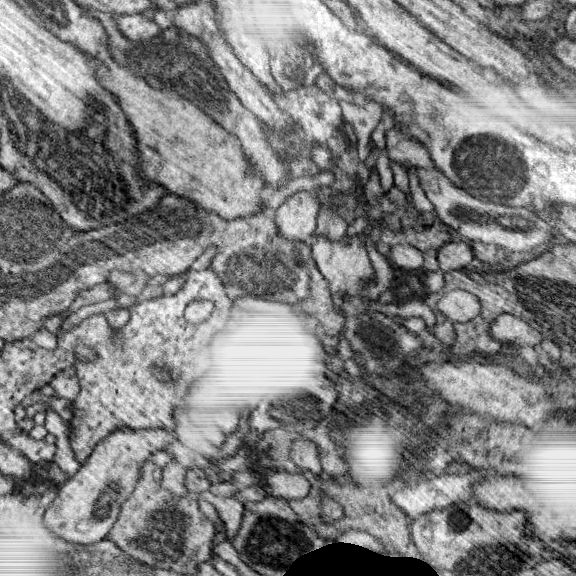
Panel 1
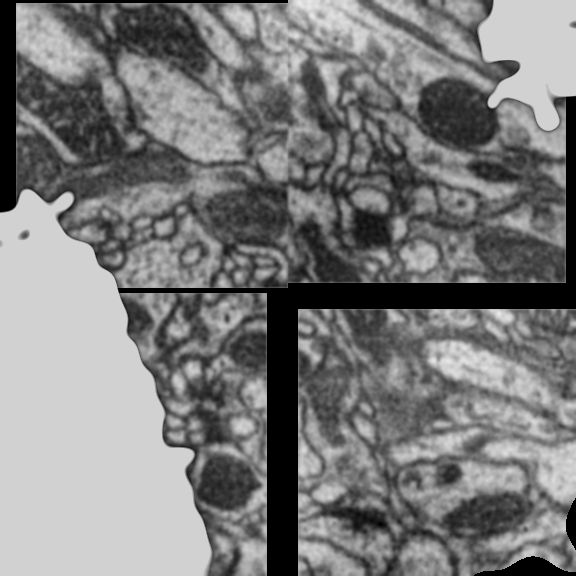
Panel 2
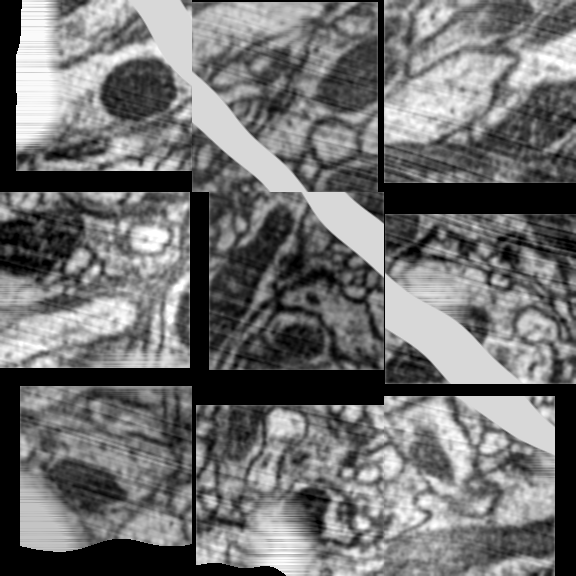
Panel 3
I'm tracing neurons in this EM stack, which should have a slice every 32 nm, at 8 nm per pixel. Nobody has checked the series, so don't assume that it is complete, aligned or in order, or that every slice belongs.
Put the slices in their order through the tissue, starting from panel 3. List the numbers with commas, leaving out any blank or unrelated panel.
3, 2, 1

